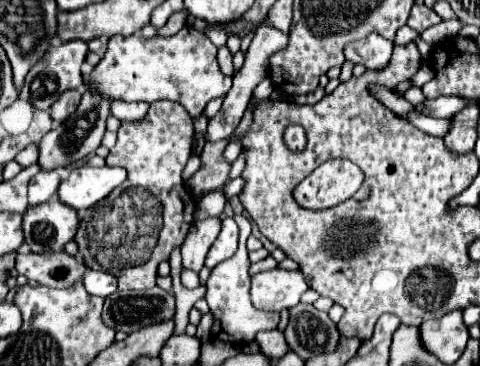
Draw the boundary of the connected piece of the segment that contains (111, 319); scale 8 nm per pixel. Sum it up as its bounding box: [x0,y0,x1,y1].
[102,287,176,333]

